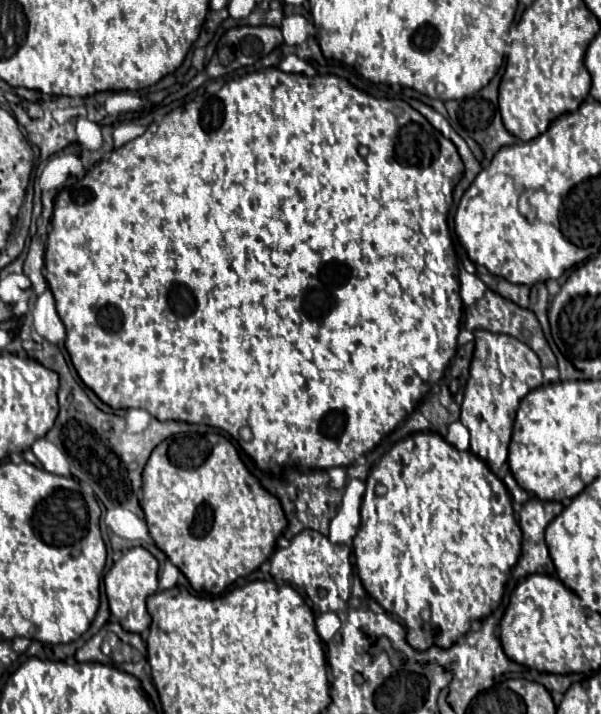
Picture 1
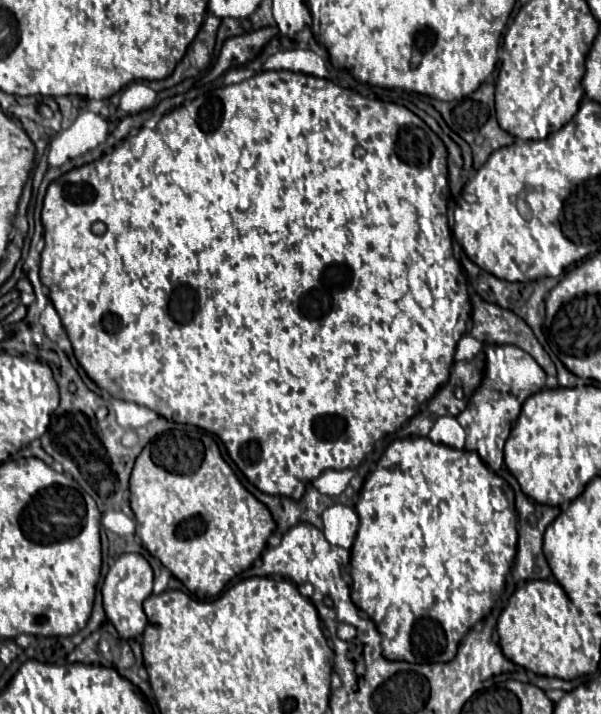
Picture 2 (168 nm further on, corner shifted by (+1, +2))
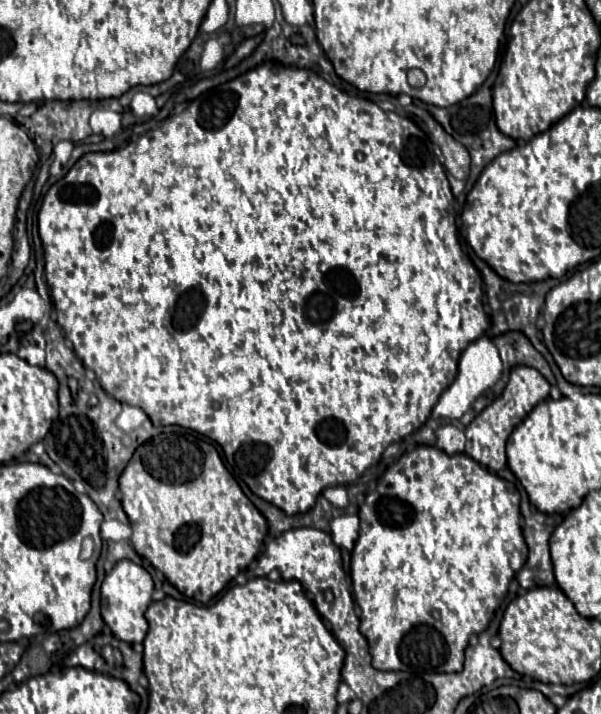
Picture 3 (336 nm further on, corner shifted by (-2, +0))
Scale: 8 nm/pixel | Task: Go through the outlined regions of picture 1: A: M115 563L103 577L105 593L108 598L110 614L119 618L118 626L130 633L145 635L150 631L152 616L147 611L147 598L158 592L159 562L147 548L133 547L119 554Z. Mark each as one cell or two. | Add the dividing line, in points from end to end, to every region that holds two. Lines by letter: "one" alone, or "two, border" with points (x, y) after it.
A: one

